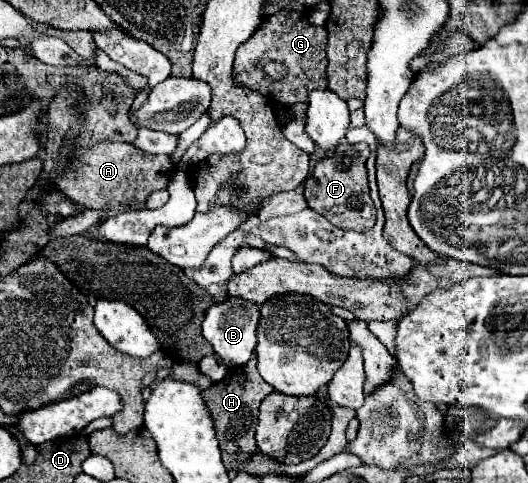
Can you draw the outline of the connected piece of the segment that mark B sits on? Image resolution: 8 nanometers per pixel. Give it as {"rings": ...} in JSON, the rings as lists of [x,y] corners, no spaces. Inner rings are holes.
{"rings":[[[227,296],[225,302],[213,302],[203,320],[203,336],[213,346],[213,350],[221,356],[221,360],[229,366],[241,366],[251,358],[251,352],[257,344],[257,326],[261,320],[259,304],[245,302],[243,298]]]}

